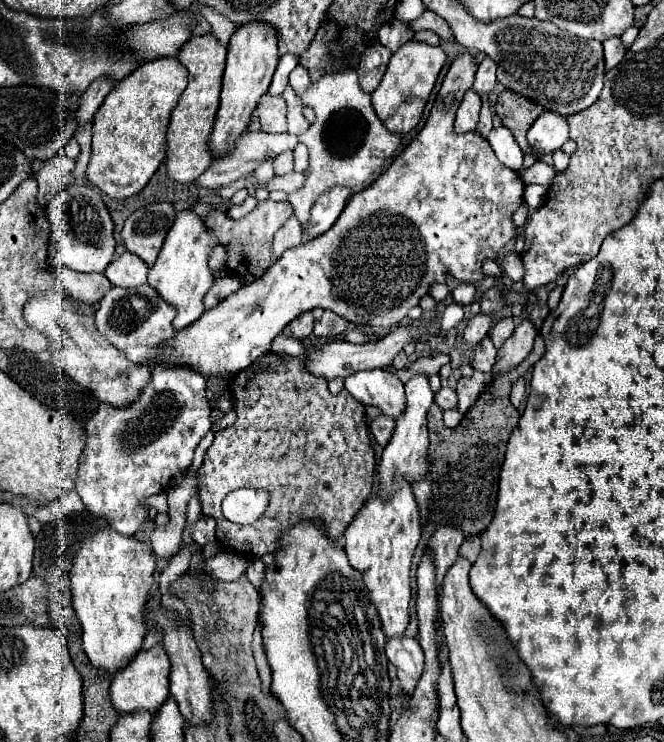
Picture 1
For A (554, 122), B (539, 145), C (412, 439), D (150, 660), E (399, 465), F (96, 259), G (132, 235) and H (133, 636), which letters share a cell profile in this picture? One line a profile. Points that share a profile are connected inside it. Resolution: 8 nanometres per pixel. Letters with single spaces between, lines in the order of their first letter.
A B
C E
D
F
G
H

